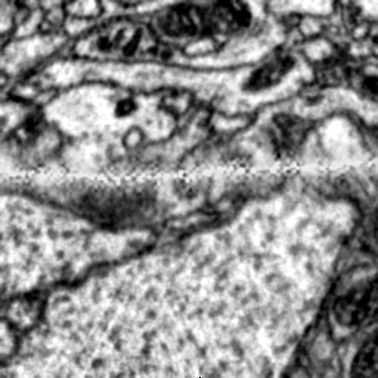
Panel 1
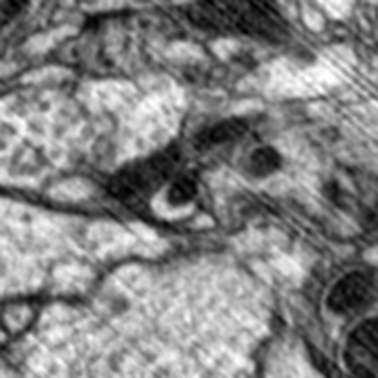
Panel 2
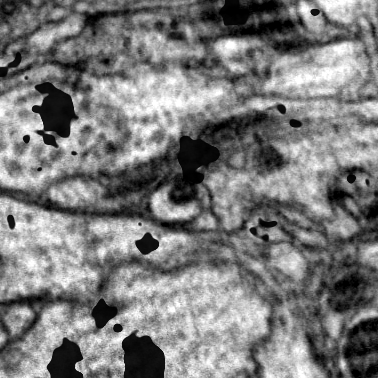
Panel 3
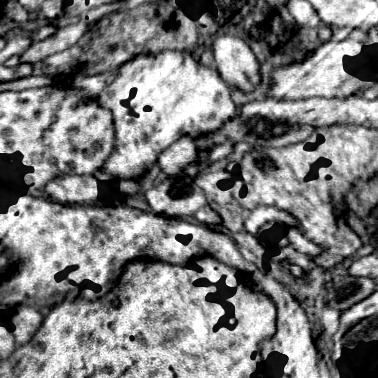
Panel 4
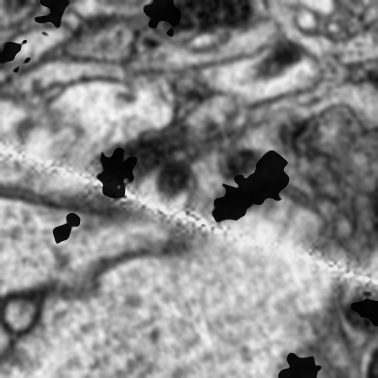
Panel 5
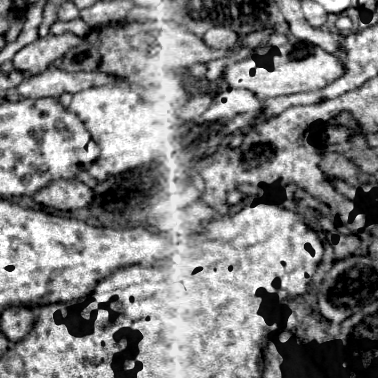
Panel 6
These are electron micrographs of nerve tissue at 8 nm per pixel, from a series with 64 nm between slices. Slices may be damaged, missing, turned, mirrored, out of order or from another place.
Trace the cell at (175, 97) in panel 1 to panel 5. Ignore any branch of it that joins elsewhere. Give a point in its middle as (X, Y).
(186, 85)

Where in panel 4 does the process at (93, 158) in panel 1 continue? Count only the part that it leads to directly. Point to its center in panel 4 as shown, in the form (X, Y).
(155, 99)

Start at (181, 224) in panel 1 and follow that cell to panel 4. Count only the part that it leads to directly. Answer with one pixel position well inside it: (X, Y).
(207, 216)

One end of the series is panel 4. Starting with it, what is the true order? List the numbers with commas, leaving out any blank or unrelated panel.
4, 3, 2, 6, 5, 1

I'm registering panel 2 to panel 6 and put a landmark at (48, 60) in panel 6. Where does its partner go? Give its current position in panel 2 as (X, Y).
(48, 52)

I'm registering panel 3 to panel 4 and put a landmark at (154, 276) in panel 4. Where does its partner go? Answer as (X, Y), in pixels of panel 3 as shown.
(148, 285)

